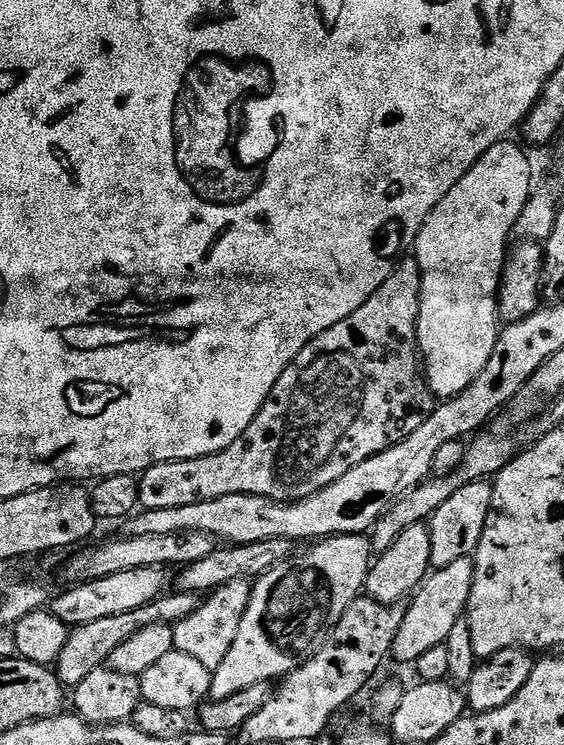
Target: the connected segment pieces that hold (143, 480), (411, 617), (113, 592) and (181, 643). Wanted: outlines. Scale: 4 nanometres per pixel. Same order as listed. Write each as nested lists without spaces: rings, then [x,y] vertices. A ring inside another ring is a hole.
[[[401,259],[393,267],[390,278],[386,278],[386,282],[382,282],[382,286],[378,286],[378,290],[374,294],[370,294],[370,298],[366,298],[366,302],[362,302],[362,306],[358,306],[358,310],[354,310],[354,314],[350,314],[350,318],[342,318],[342,322],[338,322],[338,326],[330,326],[330,330],[318,334],[318,338],[311,340],[300,351],[298,358],[294,358],[294,362],[290,362],[290,366],[286,366],[286,370],[282,370],[278,382],[274,382],[274,390],[270,390],[270,394],[266,398],[262,410],[258,410],[254,422],[250,422],[250,426],[246,426],[246,430],[238,438],[234,438],[234,442],[230,442],[230,446],[226,446],[226,450],[193,460],[162,462],[139,473],[140,508],[147,510],[149,508],[190,506],[194,502],[202,502],[210,498],[222,498],[226,494],[265,496],[271,500],[283,500],[285,502],[301,500],[326,486],[330,486],[330,482],[338,482],[338,478],[342,478],[342,474],[346,474],[346,470],[358,466],[364,459],[368,459],[372,455],[402,442],[408,434],[413,434],[414,430],[417,430],[418,426],[431,415],[434,407],[434,397],[422,371],[422,360],[418,355],[418,345],[416,343],[416,327],[418,326],[418,310],[420,309],[420,267],[416,265],[415,259],[403,260]]]
[[[472,556],[458,558],[458,562],[450,562],[450,566],[437,568],[425,576],[424,583],[416,589],[406,607],[406,618],[402,618],[402,626],[398,626],[398,634],[394,634],[391,659],[401,660],[402,663],[411,665],[418,658],[422,658],[426,650],[434,650],[434,646],[446,644],[447,635],[450,634],[454,622],[458,622],[468,611],[468,599],[473,586]]]
[[[143,568],[142,570],[126,570],[122,574],[110,574],[110,578],[87,580],[85,584],[73,584],[51,597],[50,611],[62,623],[77,628],[86,622],[98,622],[98,618],[110,618],[113,614],[126,614],[126,610],[138,610],[138,606],[146,606],[151,600],[157,600],[165,591],[163,568]]]
[[[247,579],[226,582],[226,586],[215,588],[197,603],[196,609],[188,618],[182,618],[172,628],[175,651],[190,654],[197,662],[202,662],[206,670],[215,672],[226,654],[230,654],[230,646],[234,646],[234,638],[238,638],[238,626],[242,626],[242,614],[246,614],[246,606],[250,602],[252,584]]]

